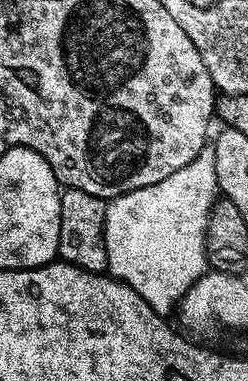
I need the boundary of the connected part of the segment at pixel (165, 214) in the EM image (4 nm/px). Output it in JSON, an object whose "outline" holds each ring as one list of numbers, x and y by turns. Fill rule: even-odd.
{"outline":[[208,147,162,183,111,198,104,228,107,272,146,299,155,313,173,312,186,291,209,268,206,223,217,200,214,155]]}

